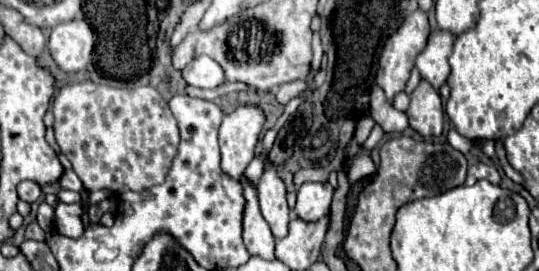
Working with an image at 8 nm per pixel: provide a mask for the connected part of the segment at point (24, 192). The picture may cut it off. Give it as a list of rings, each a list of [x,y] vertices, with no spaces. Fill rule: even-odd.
[[[24,180],[24,182],[20,182],[18,184],[18,196],[20,196],[20,200],[24,200],[24,202],[34,202],[34,200],[38,200],[38,196],[42,194],[42,190],[40,190],[40,186],[36,184],[36,182],[28,182],[28,180]]]

